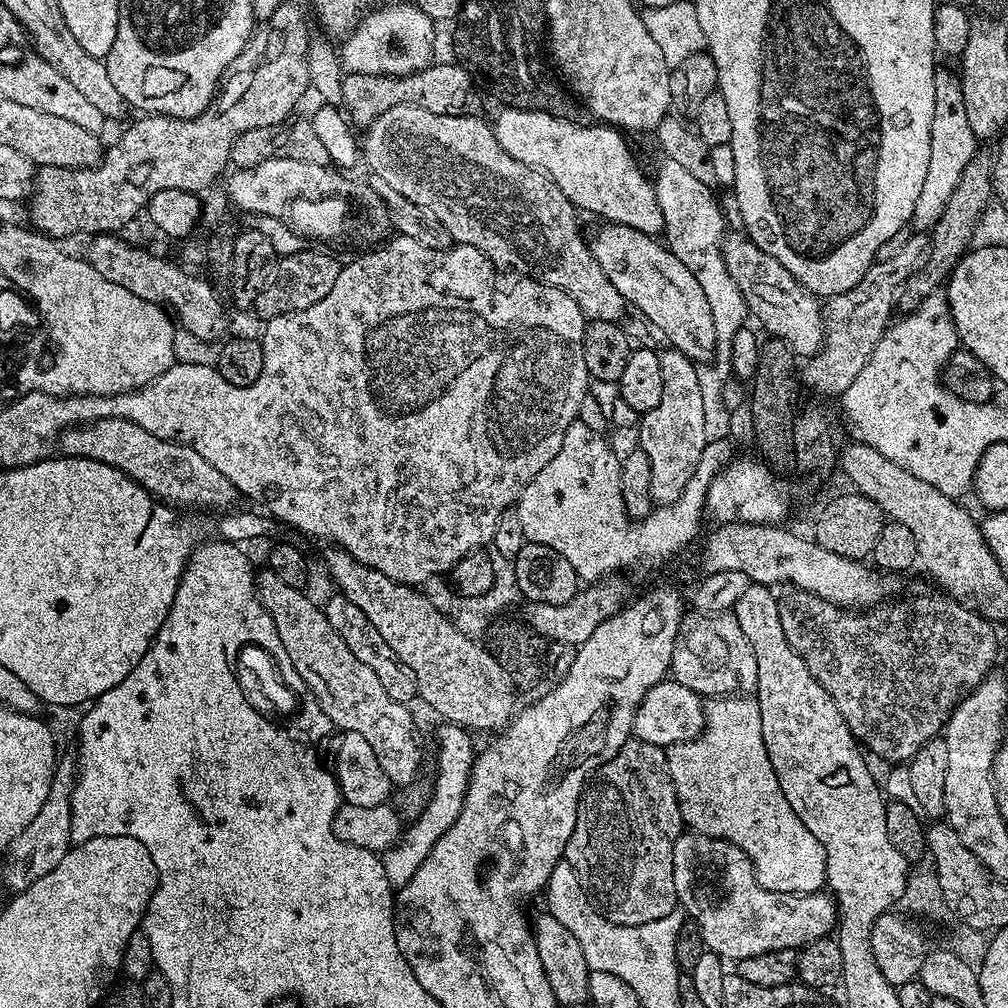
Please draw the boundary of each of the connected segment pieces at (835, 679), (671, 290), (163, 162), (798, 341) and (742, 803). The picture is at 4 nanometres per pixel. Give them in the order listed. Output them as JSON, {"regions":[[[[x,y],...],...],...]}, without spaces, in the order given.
{"regions":[[[[939,595],[916,596],[897,604],[885,603],[859,614],[849,614],[844,620],[836,616],[836,624],[820,624],[824,636],[832,640],[832,644],[824,644],[824,648],[836,648],[836,652],[808,652],[808,648],[816,648],[816,644],[808,644],[808,636],[816,640],[816,632],[820,632],[820,628],[812,628],[812,620],[782,624],[786,642],[790,642],[802,662],[806,662],[810,674],[824,687],[826,694],[834,698],[834,706],[838,706],[838,714],[842,714],[857,745],[892,764],[903,765],[925,742],[937,739],[960,697],[979,686],[993,671],[992,663],[996,660],[993,621],[955,598]]],[[[621,224],[599,225],[596,237],[591,237],[590,247],[592,256],[602,266],[602,274],[614,282],[614,290],[622,294],[622,298],[629,305],[632,304],[668,339],[671,347],[677,348],[682,354],[686,354],[693,362],[708,362],[716,354],[716,335],[714,334],[714,318],[710,314],[710,305],[706,303],[706,294],[702,294],[702,286],[698,286],[698,278],[674,258],[674,254],[657,237],[647,236],[630,226]]],[[[282,2],[278,6],[278,10],[274,10],[272,19],[267,21],[265,32],[257,31],[252,39],[242,50],[242,54],[238,54],[238,58],[234,58],[234,62],[230,62],[230,66],[224,71],[224,78],[219,85],[216,97],[212,99],[206,110],[202,110],[202,114],[198,114],[194,118],[174,118],[173,116],[154,116],[151,114],[141,115],[140,120],[136,120],[112,145],[107,145],[106,151],[100,157],[100,163],[92,168],[63,168],[62,166],[46,166],[45,168],[36,168],[36,178],[32,181],[32,191],[27,197],[28,216],[32,219],[31,227],[39,233],[51,238],[61,238],[60,236],[72,236],[75,232],[88,232],[87,234],[116,234],[124,228],[136,215],[143,213],[148,206],[148,199],[154,194],[158,194],[158,190],[186,190],[187,192],[203,193],[203,188],[211,186],[212,182],[223,172],[224,167],[229,167],[232,159],[232,147],[234,142],[242,134],[246,134],[246,130],[258,130],[262,126],[274,126],[282,124],[285,120],[293,115],[292,112],[296,108],[296,103],[304,96],[304,91],[309,91],[308,83],[308,41],[310,33],[304,25],[304,16],[300,13],[300,8],[296,4],[288,4]]],[[[729,231],[721,244],[721,252],[753,321],[756,320],[768,332],[767,335],[783,341],[797,357],[815,356],[824,342],[821,301],[806,291],[776,258],[766,254],[743,233]]],[[[733,694],[709,699],[704,705],[704,730],[693,740],[669,744],[664,760],[674,782],[678,810],[684,819],[684,828],[714,838],[729,840],[748,856],[748,863],[756,871],[760,885],[775,892],[819,892],[825,887],[826,854],[822,842],[806,830],[802,818],[786,802],[782,786],[770,766],[766,742],[762,742],[762,714],[758,702],[748,694]]]]}

